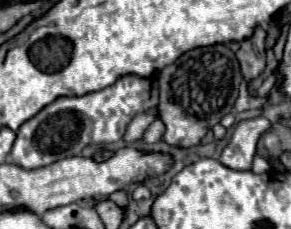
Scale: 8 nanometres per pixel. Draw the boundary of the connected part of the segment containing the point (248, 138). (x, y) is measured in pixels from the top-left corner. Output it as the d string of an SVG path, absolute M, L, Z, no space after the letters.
M263 116L241 120L235 126L231 142L221 152L219 162L233 170L251 170L251 162L256 154L257 140L269 128L271 128L271 122Z

